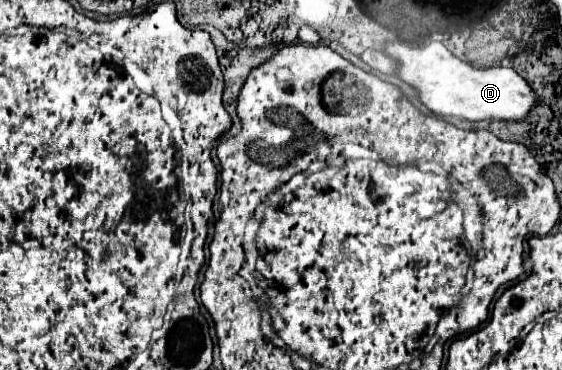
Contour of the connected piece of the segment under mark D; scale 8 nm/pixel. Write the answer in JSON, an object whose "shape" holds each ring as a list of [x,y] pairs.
{"shape":[[[386,43],[384,51],[398,59],[398,77],[412,85],[420,93],[422,103],[440,117],[460,117],[466,121],[524,121],[536,107],[536,91],[512,67],[476,69],[452,55],[442,43],[430,43],[426,47]]]}

